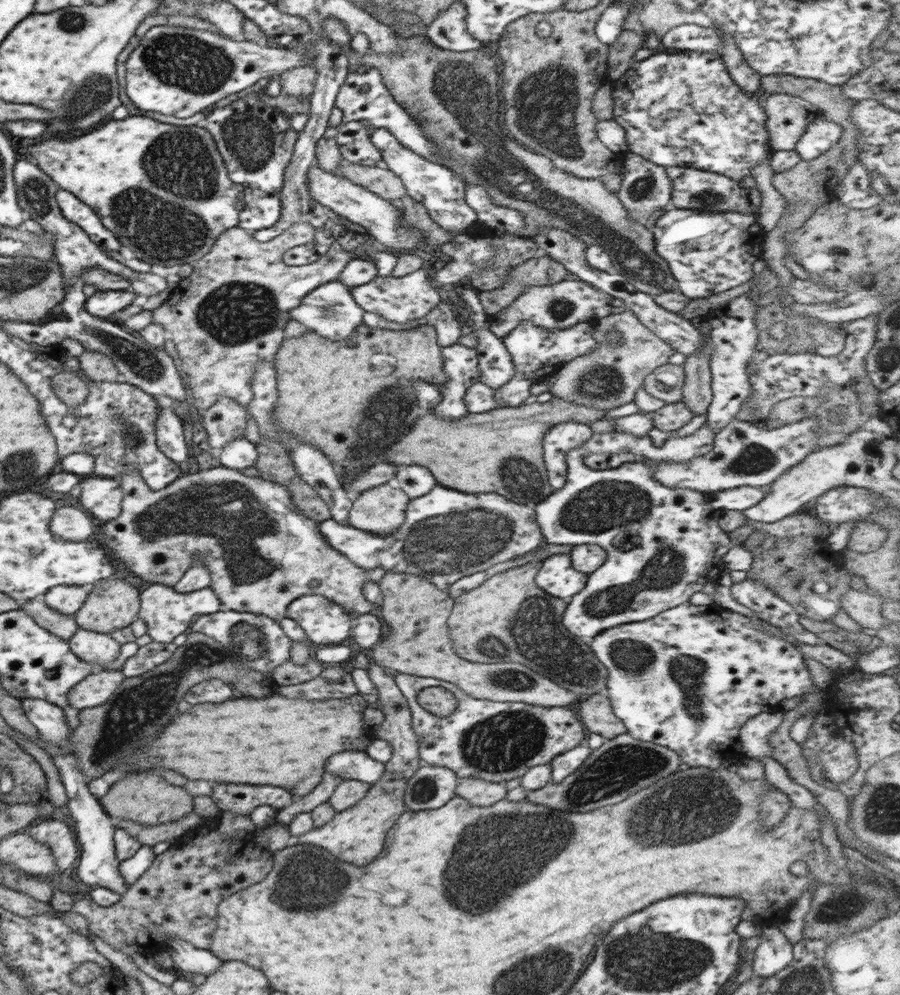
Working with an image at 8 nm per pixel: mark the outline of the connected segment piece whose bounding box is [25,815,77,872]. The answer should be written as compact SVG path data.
M59 815L28 826L25 833L37 842L48 846L50 853L55 857L55 866L63 872L71 866L71 862L77 858L76 841L73 841L68 824Z

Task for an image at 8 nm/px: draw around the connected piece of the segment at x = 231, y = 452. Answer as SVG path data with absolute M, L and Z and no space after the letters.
M243 436L226 442L214 455L221 466L238 471L254 466L257 451L256 445Z

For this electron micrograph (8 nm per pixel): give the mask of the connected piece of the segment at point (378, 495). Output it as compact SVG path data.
M391 482L359 494L348 512L348 524L377 536L389 536L403 524L409 498Z

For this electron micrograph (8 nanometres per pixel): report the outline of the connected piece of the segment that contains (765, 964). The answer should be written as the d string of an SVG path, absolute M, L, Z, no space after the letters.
M759 924L761 942L753 950L751 968L754 976L765 978L779 972L792 957L792 944L774 927Z

